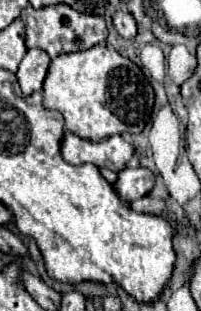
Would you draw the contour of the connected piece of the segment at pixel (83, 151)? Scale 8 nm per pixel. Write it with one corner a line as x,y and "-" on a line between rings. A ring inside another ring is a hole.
66,133
62,141
62,155
72,165
92,163
100,169
120,171
126,169
128,161
134,157
134,147
120,135
112,135
100,143
90,143
74,133

